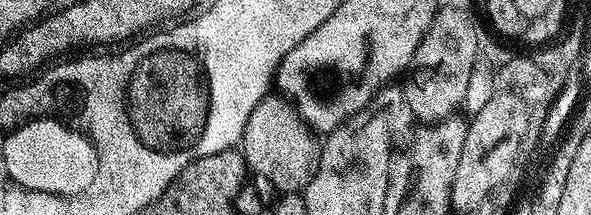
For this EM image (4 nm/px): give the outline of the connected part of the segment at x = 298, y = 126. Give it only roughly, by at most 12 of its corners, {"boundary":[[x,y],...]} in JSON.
{"boundary":[[269,93],[250,113],[244,159],[277,192],[320,164],[295,104]]}

